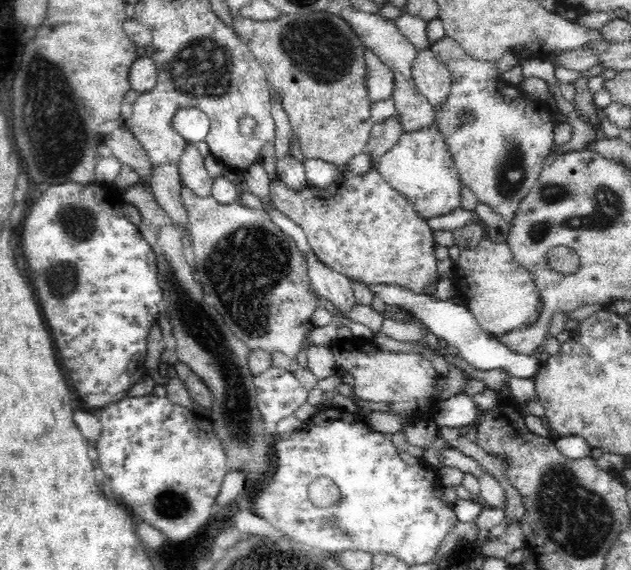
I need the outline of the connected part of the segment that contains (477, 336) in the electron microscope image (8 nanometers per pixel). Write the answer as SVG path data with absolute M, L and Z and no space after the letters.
M370 283L368 289L372 291L372 295L380 295L386 305L398 305L402 309L406 309L412 317L420 319L440 341L442 345L454 345L460 349L460 357L464 357L474 369L478 371L492 371L492 369L504 369L510 373L510 377L524 377L524 379L532 379L538 369L540 369L540 357L538 355L522 355L522 353L514 353L510 351L506 345L502 345L500 341L496 341L496 337L492 333L486 333L480 323L476 321L476 317L468 311L468 307L458 305L454 299L450 301L436 301L430 295L418 295L410 289L398 287L398 285L374 285Z

